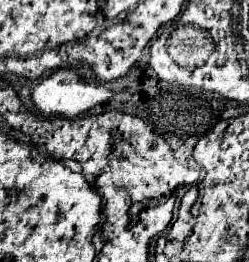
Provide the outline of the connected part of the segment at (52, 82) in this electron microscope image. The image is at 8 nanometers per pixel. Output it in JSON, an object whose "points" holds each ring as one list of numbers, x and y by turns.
{"points":[[58,70,52,76,44,78,34,90,32,90,32,102,44,116,62,116,62,118,74,118,82,112,88,112,96,104,102,104,110,98,110,90,106,90,102,84,88,84,80,82,78,74,74,70]]}

